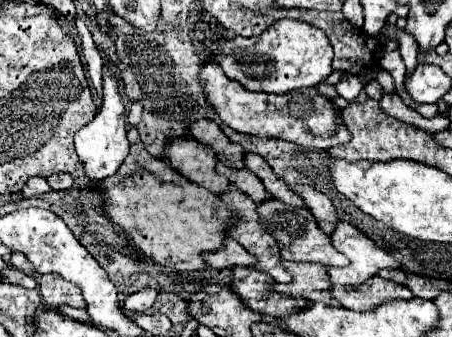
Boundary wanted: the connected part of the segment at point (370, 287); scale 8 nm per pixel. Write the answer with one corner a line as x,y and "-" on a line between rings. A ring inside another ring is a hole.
379,276
371,278
363,286
345,286
341,290
333,288
331,294
341,302
341,306
355,310
355,312
367,312
369,308
377,308
377,304
383,304
385,300
409,300
413,298
413,292
401,284
383,280

